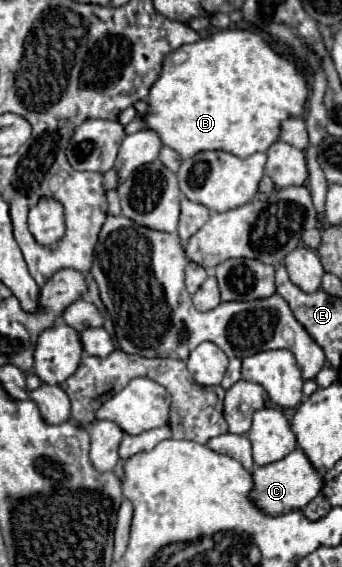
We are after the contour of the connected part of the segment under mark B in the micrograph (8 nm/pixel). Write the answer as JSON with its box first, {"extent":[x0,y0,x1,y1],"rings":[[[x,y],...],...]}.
{"extent":[144,29,306,159],"rings":[[[224,29],[166,55],[162,71],[146,97],[148,113],[144,123],[158,133],[162,145],[174,149],[182,159],[190,159],[198,151],[228,151],[236,157],[250,157],[256,151],[266,151],[278,139],[280,121],[302,117],[306,97],[304,75],[288,59],[274,53],[258,33]]]}

